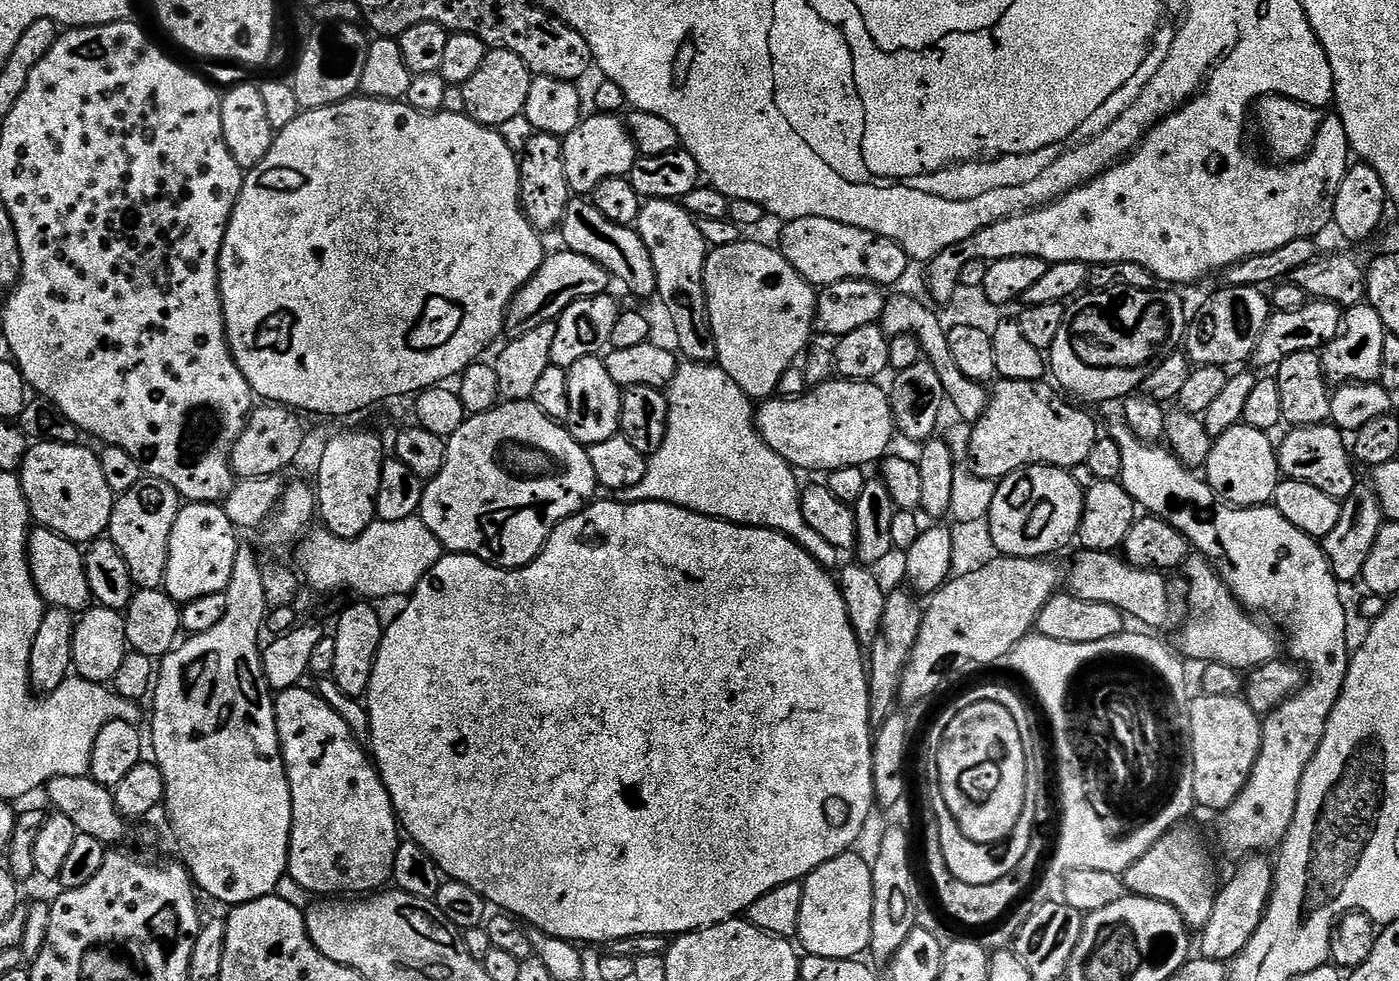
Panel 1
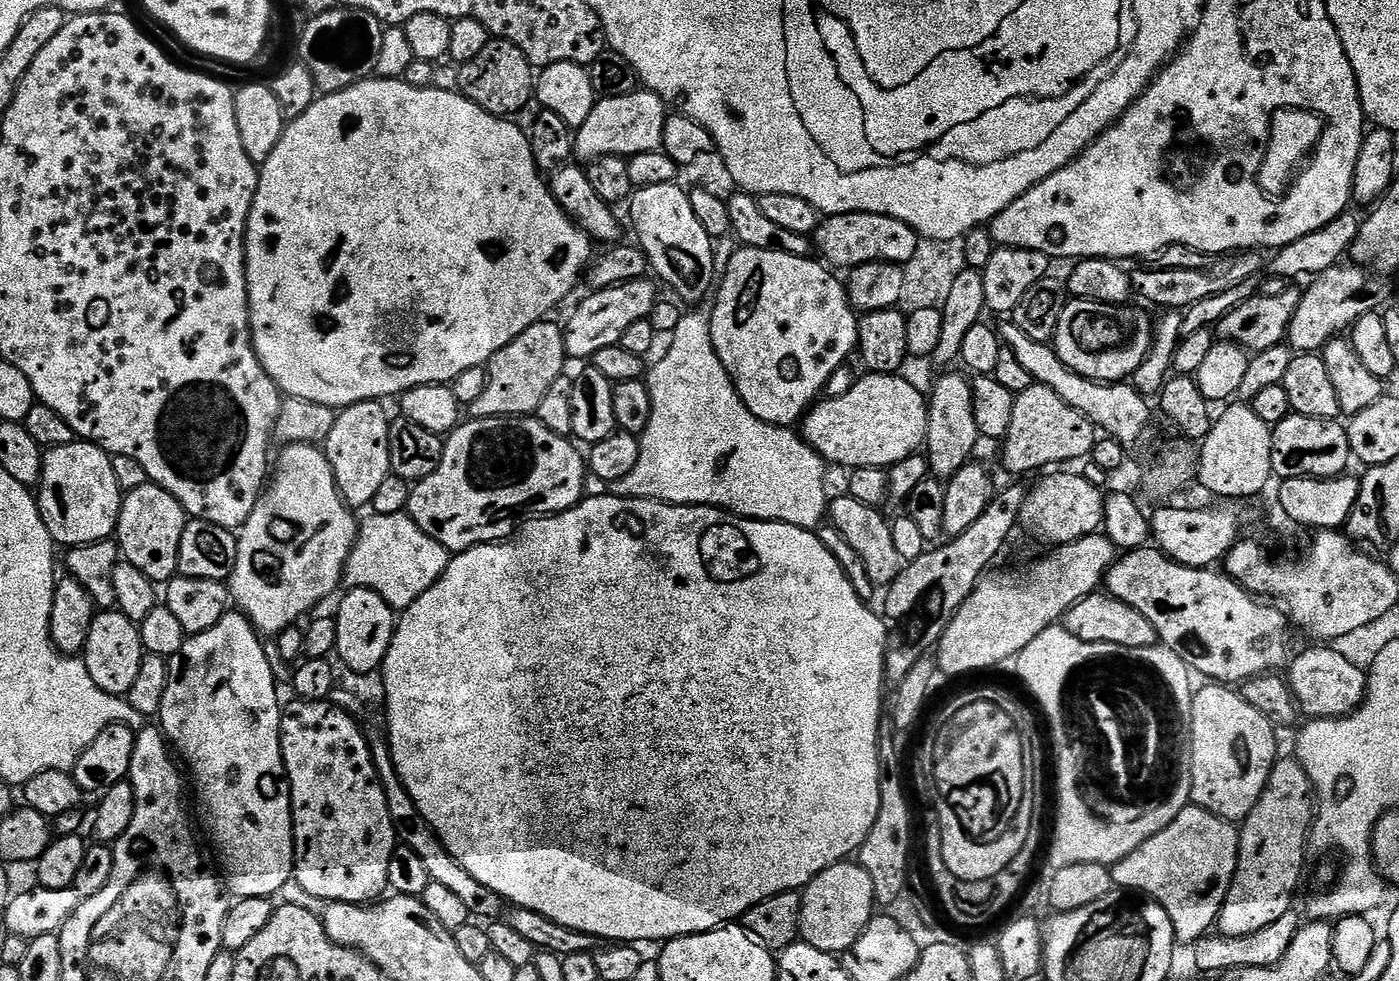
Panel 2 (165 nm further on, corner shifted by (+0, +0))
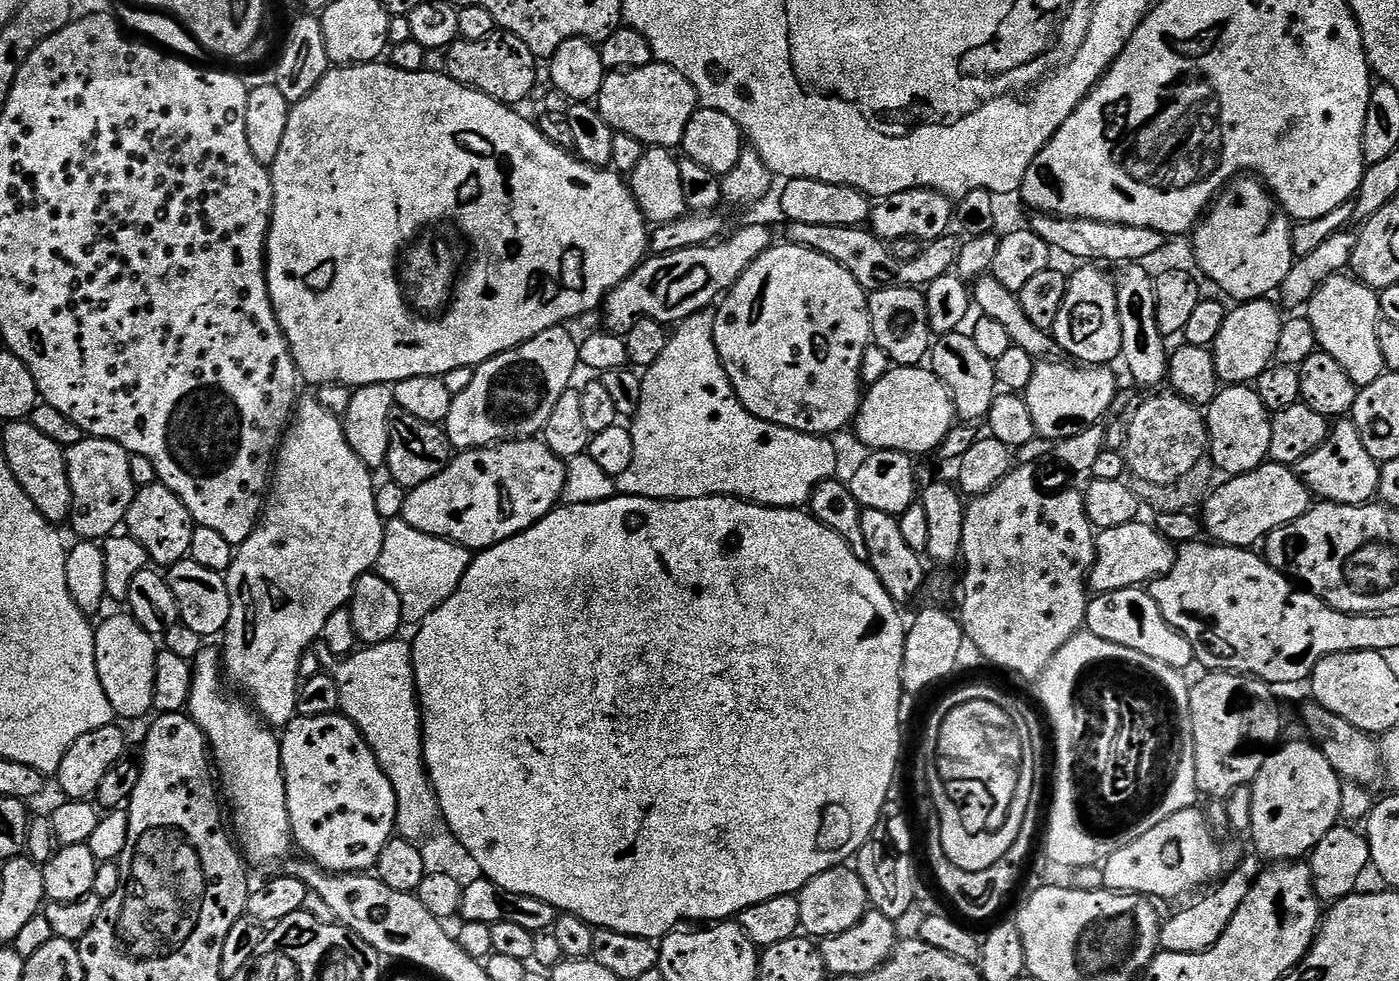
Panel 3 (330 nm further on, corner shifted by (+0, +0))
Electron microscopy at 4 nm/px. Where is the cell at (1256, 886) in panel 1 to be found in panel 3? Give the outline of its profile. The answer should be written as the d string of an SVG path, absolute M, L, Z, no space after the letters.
M1307 738L1286 740L1275 750L1269 751L1265 755L1262 770L1250 785L1250 793L1252 792L1252 844L1256 847L1255 855L1264 862L1267 860L1272 860L1268 862L1303 861L1312 849L1318 846L1318 842L1342 820L1340 811L1342 810L1342 794L1345 785L1334 770L1334 766L1330 766L1330 762L1326 762L1324 755L1317 750L1311 740Z

